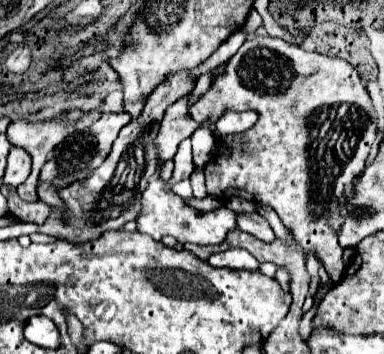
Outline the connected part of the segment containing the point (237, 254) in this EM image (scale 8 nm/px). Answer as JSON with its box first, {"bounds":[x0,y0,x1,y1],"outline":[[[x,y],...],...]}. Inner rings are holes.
{"bounds":[209,248,259,270],"outline":[[[229,248],[225,252],[209,256],[209,264],[213,268],[233,268],[233,270],[255,270],[259,262],[243,248]]]}

